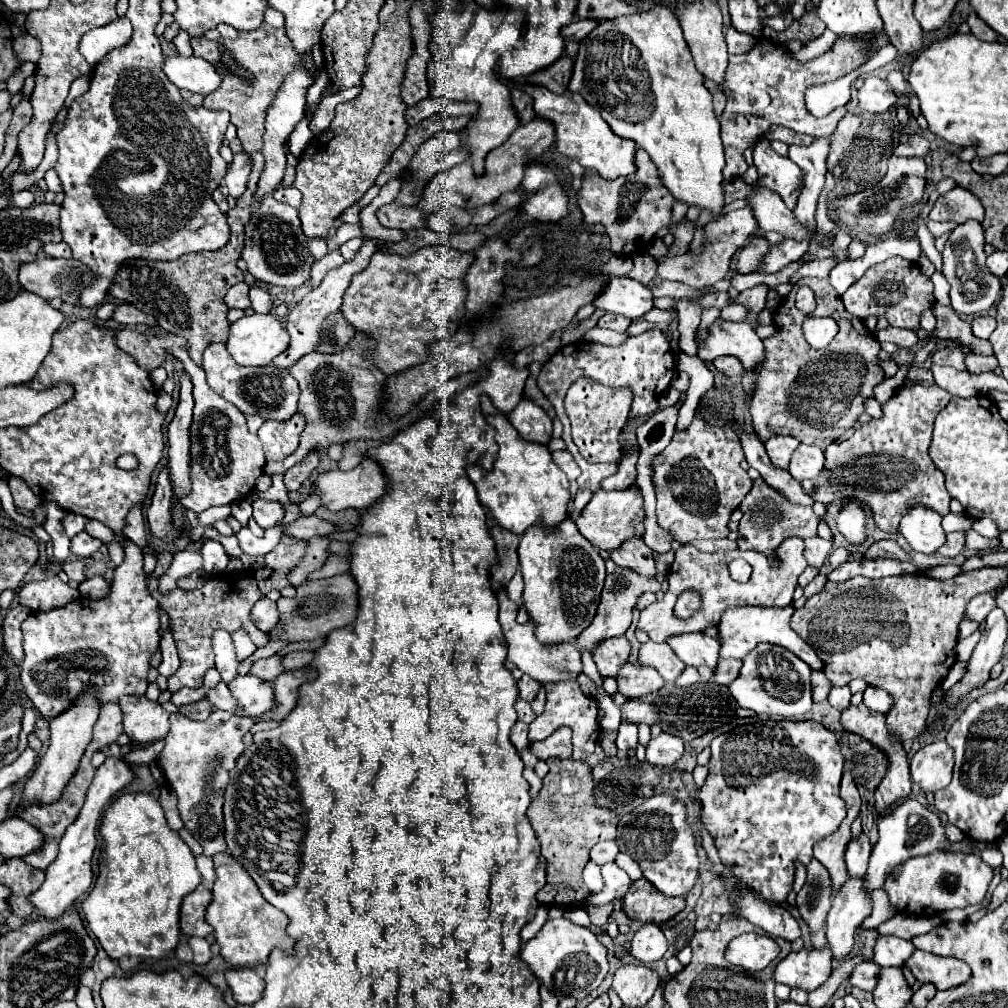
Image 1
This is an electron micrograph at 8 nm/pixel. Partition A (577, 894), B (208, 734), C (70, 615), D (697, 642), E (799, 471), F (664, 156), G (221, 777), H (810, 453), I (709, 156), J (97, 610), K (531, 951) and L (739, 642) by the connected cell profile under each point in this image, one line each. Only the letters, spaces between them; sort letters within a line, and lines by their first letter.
A
B G
C J
D
E H
F I
K
L

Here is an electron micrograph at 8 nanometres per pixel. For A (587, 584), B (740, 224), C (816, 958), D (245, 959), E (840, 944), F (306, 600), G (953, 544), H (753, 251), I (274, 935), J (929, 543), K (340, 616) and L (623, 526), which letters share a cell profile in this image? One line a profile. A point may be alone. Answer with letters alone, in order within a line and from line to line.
A
B
C
D I
E
F K
G
H
J
L

